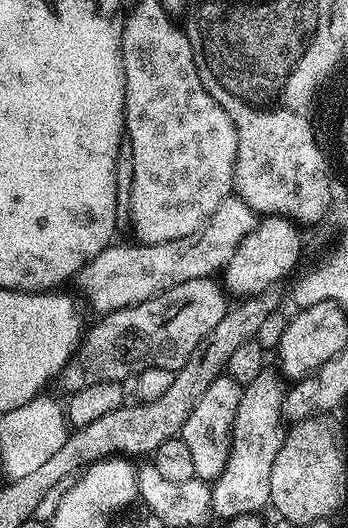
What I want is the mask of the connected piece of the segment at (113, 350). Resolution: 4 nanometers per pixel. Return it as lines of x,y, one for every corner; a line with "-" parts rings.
203,277
202,279
190,279
190,283
182,283
154,299
146,299
146,303
131,305
129,309
119,309
113,313
103,316
92,342
83,350
84,370
76,377
74,383
76,389
81,389
94,383
110,383
119,381
121,383
135,378
137,373
146,371
150,367
162,367
163,369
178,370
188,362
200,346
222,323
222,319
228,313
230,302
226,294
225,286
219,280

